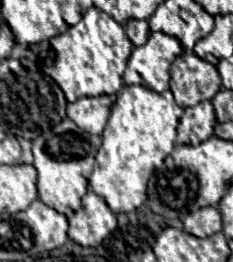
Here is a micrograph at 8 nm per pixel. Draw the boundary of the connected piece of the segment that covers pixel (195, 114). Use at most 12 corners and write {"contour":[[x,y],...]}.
{"contour":[[208,100],[184,108],[176,144],[200,144],[214,134]]}

